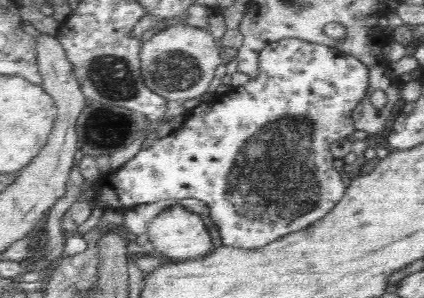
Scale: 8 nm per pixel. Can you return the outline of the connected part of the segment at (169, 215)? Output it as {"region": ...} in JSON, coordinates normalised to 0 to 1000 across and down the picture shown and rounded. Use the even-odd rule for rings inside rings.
{"region":[[[425,685],[392,698],[358,735],[344,785],[354,802],[351,832],[356,846],[394,869],[429,879],[448,872],[453,862],[481,862],[486,849],[500,842],[498,795],[472,718],[448,711]]]}

